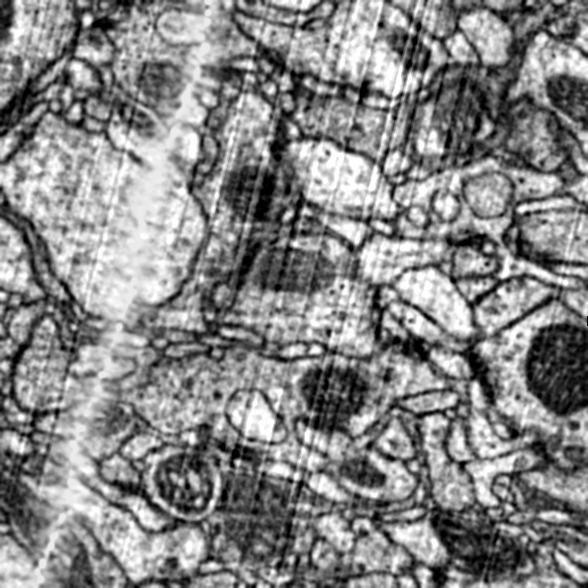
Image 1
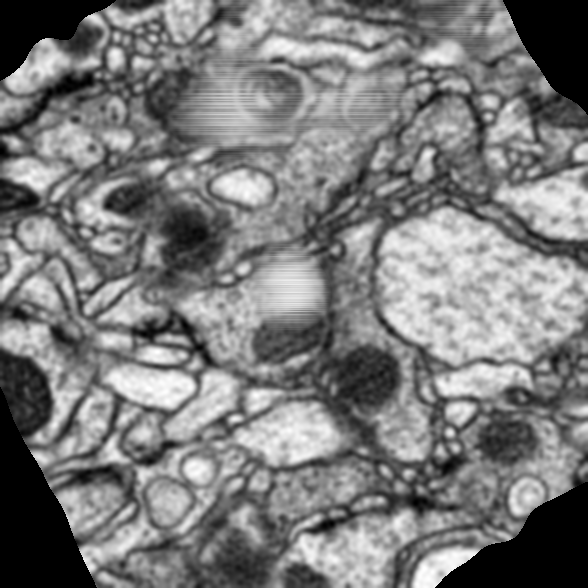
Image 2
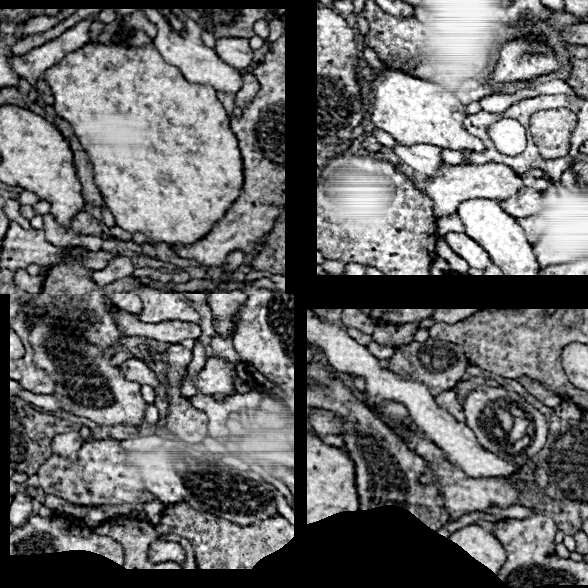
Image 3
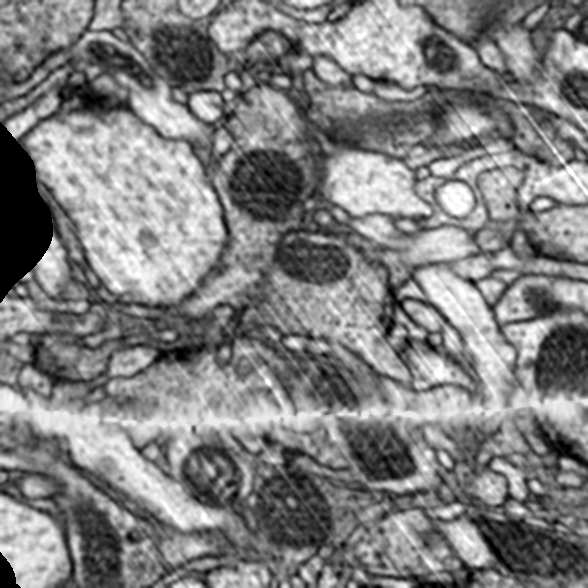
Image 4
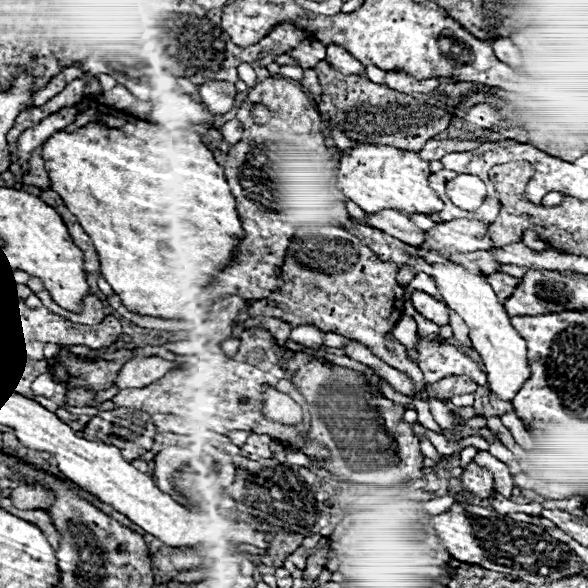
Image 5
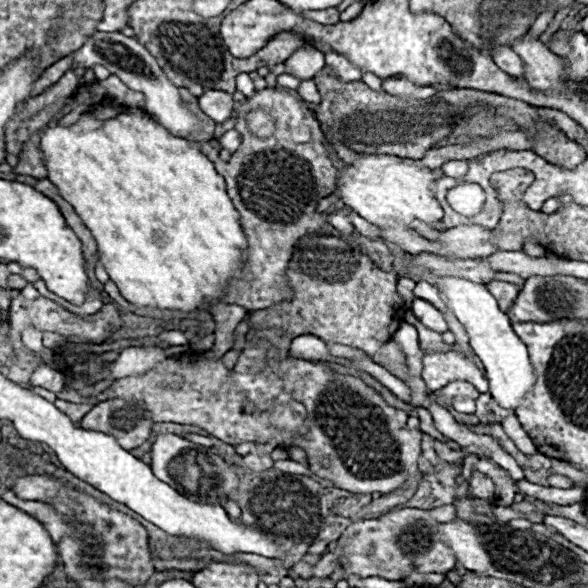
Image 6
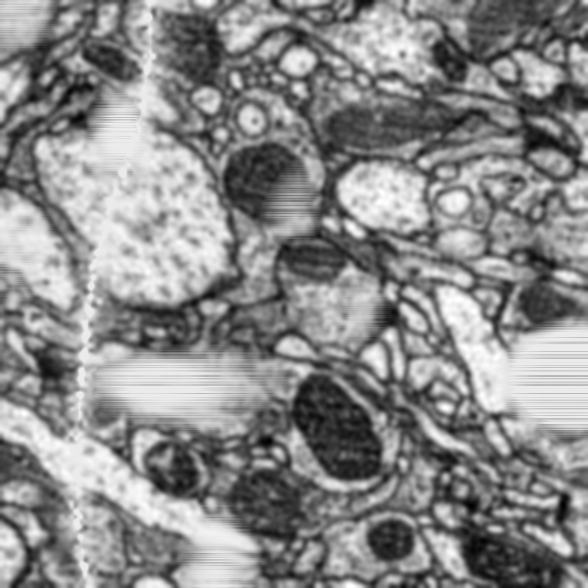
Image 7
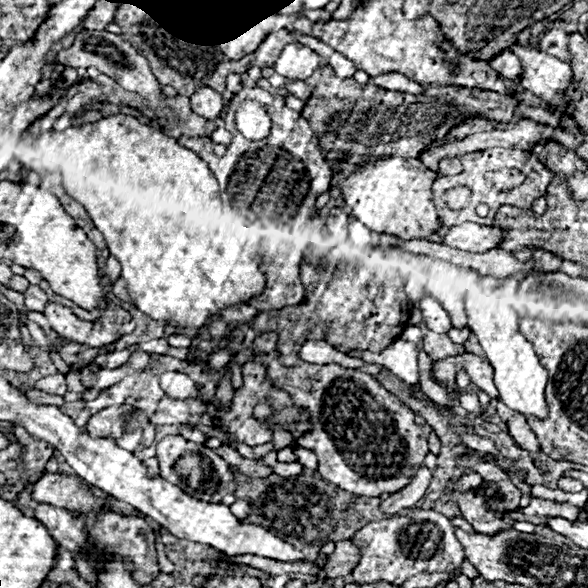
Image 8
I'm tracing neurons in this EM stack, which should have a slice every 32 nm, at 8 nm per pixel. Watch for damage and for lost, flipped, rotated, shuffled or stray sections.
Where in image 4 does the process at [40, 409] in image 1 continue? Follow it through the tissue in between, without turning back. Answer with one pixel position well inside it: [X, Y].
[73, 362]

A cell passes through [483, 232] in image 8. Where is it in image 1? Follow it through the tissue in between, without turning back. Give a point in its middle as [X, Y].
[381, 261]

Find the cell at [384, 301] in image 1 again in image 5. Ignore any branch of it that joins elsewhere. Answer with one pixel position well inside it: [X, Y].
[423, 283]

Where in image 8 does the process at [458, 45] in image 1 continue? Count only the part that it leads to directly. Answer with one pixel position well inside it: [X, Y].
[507, 63]

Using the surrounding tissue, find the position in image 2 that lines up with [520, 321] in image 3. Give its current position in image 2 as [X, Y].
[325, 184]

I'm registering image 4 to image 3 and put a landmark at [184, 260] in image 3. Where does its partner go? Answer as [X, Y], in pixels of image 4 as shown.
[173, 317]

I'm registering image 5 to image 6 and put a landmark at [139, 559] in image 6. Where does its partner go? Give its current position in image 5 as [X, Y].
[138, 570]

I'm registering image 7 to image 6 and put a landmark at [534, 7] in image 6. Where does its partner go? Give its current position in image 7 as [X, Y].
[529, 13]

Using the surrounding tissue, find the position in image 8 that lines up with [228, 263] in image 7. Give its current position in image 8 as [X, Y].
[250, 268]

